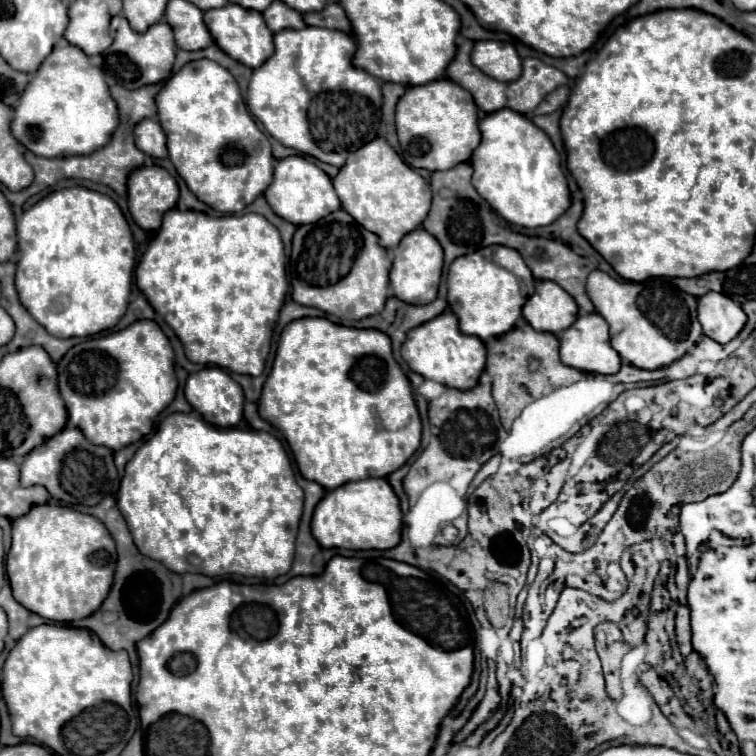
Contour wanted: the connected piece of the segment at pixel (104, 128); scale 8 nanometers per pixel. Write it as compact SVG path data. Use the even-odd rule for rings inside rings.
M54 46L46 56L18 106L14 108L12 134L30 152L44 158L92 154L110 142L112 132L120 122L118 106L110 96L104 72L90 64L90 58L76 46Z

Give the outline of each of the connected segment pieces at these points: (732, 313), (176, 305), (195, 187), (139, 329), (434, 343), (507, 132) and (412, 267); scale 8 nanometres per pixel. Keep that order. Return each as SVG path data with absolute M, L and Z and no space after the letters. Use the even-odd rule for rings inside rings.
M708 292L698 300L698 320L706 336L726 344L738 336L748 318L734 300L718 292Z
M170 210L156 238L150 242L136 266L136 284L152 308L168 322L184 344L188 360L212 364L236 374L260 376L270 352L272 326L288 292L286 256L280 232L264 216L248 212L242 216L208 216L194 210Z
M208 58L188 62L180 72L166 80L158 94L158 120L168 136L170 160L198 200L224 214L242 212L272 182L274 156L266 134L250 116L238 82L218 62ZM226 146L238 146L244 156L232 148L224 162L244 164L224 166L222 152Z
M138 320L120 332L80 342L58 362L58 388L66 402L68 420L78 426L90 442L110 450L120 450L150 434L160 412L172 402L176 386L174 350L154 320Z
M454 312L440 314L434 322L426 322L426 326L418 326L408 334L406 344L402 346L402 358L416 374L440 382L448 388L470 390L478 384L478 378L486 364L486 346L478 336L468 336L458 330L458 318Z
M498 110L494 114L486 114L486 118L480 120L480 132L482 132L482 142L470 158L470 164L474 168L472 182L478 194L482 194L482 198L504 220L524 228L538 228L552 224L570 208L570 190L560 166L560 156L544 130L540 130L532 120L528 120L526 116L514 110Z
M424 228L412 230L410 234L406 234L406 238L402 238L394 252L394 264L390 270L390 286L394 290L394 296L406 304L430 304L438 296L442 266L444 254L442 246L438 246L438 240Z

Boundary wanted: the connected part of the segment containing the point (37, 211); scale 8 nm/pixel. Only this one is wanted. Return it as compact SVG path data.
M70 186L28 208L16 224L20 302L56 338L92 336L116 326L128 308L136 248L120 206L100 192Z

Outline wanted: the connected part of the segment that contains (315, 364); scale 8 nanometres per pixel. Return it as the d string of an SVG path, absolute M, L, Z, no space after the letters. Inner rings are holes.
M326 318L290 322L280 334L274 366L264 382L258 406L260 416L284 434L300 474L326 490L354 480L386 478L420 446L422 424L412 386L392 356L390 338L380 330L356 330Z

